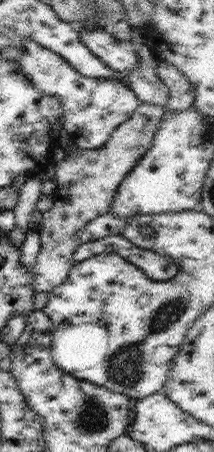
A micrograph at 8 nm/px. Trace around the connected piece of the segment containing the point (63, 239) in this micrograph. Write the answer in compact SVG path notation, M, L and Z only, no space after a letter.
M141 102L134 114L114 130L101 148L79 148L56 164L55 190L59 198L54 201L52 208L43 213L43 220L38 228L41 247L31 269L35 292L51 292L68 277L71 266L76 264L73 261L78 247L76 233L80 233L93 219L111 211L118 186L150 149L162 116L163 107Z

